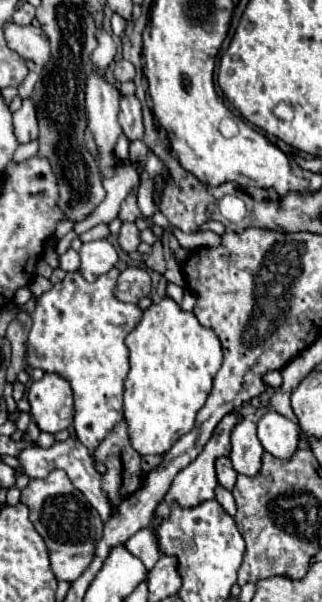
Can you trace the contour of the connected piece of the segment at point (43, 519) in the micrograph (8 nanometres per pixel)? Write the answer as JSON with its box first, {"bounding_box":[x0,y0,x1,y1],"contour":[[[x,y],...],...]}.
{"bounding_box":[21,470,103,582],"contour":[[[53,470],[47,480],[29,480],[21,490],[21,502],[29,508],[29,520],[45,540],[55,578],[59,582],[75,582],[89,568],[95,556],[95,544],[103,536],[103,522],[97,510],[91,508],[63,470]]]}

